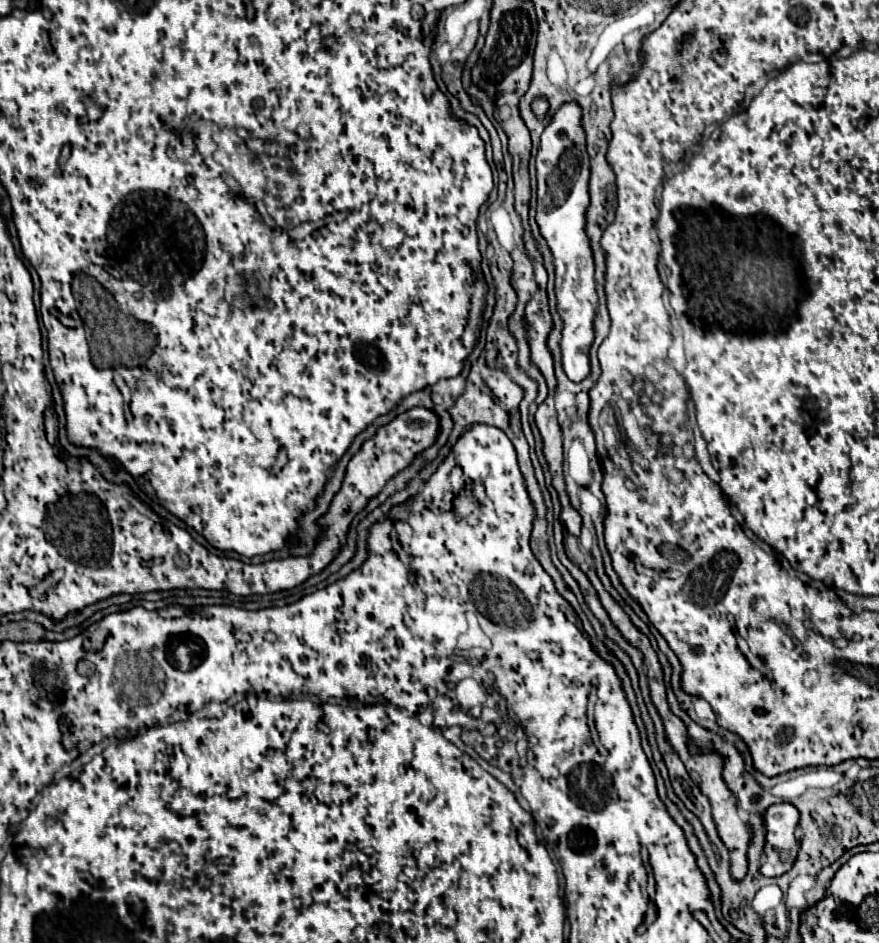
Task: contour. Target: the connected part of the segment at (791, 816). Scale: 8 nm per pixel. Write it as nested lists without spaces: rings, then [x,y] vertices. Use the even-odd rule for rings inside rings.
[[[777,803],[767,807],[763,815],[765,823],[765,861],[759,873],[765,877],[779,877],[791,869],[795,855],[799,851],[799,841],[795,839],[795,827],[799,821],[799,811],[791,803]]]

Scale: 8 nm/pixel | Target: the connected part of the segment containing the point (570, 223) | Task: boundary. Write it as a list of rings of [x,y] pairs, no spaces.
[[[565,103],[553,115],[551,123],[541,133],[541,145],[535,157],[537,169],[537,225],[547,241],[555,265],[555,297],[557,311],[563,321],[561,331],[561,363],[565,375],[579,383],[589,371],[589,345],[593,343],[593,317],[597,307],[593,257],[587,233],[583,231],[583,211],[587,209],[587,141],[581,127],[581,111],[577,103]]]

